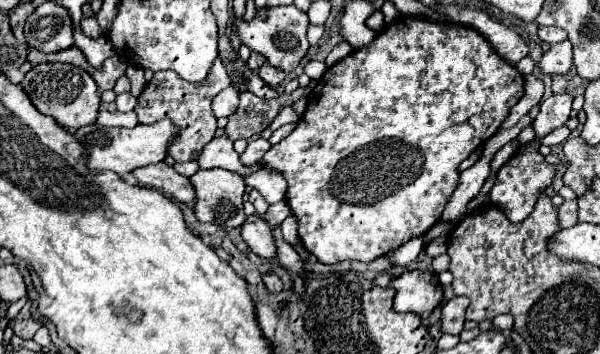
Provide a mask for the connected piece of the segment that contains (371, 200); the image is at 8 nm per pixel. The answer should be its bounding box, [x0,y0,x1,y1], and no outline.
[261,16,523,264]

